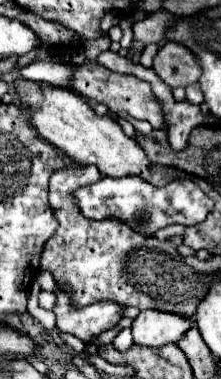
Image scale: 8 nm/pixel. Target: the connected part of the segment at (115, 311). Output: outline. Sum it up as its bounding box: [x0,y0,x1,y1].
[53,284,125,344]

